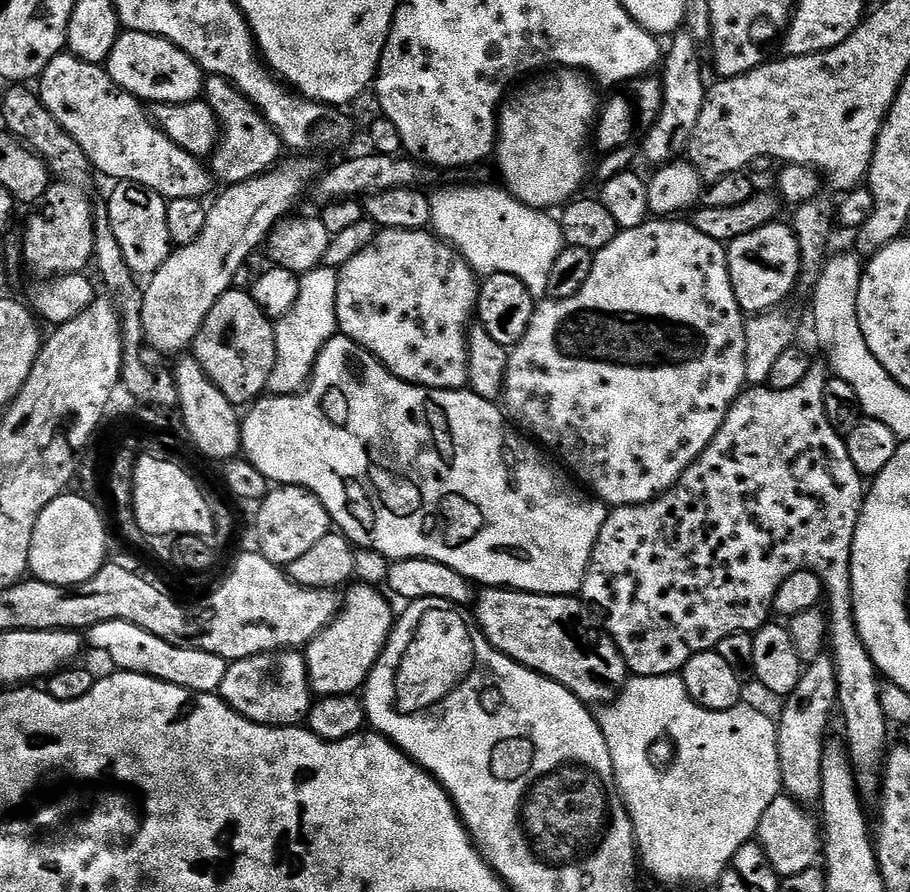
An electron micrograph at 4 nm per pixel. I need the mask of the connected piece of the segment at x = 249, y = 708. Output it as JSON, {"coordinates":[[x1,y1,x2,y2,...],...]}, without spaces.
{"coordinates":[[265,654,263,656,251,656,245,660,233,660,229,663,228,673,220,684,218,692,235,712,241,712,247,720,273,726,299,725,303,721,300,719,303,716,305,719,311,713,314,703,312,685,308,683,306,660,300,654,284,654,276,659,273,659,271,655]]}

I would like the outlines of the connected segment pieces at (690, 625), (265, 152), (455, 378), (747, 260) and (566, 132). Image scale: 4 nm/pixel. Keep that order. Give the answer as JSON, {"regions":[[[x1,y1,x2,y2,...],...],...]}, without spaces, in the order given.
{"regions":[[[816,362,806,374,806,378,802,378,802,382,798,382,798,386,790,390,773,392,760,386,749,387,732,403,732,409,726,414,718,434,714,434,710,446,706,446,703,454,693,464,688,465,688,469,680,477,680,482,675,488,671,488,651,504,612,508,609,511,602,526,602,534,598,534,598,542,594,546,592,561,584,579,582,596,597,613,604,612,603,627,612,635,629,669,635,675,671,676,685,668,690,658,694,658,694,654,719,649,722,638,730,638,730,634,739,632,749,634,759,632,769,623,771,616,768,615,773,615,778,590,794,574,805,570,815,572,824,583,826,605,828,604,829,608,827,611,831,614,831,631,856,631,856,617,852,610,852,543,864,509,866,480,854,466,854,462,850,462,845,437,839,436,834,426,830,426,824,401,824,391,829,379,829,373,824,373,823,366,820,362]],[[209,75,205,79,203,91,206,93,206,101,216,112,216,117,222,129,219,135,219,143,210,157,210,171,217,181,224,180,225,185,240,183,244,179,262,175,281,159,282,145,276,130,267,123,253,103,245,99,223,76]],[[385,227,377,231,372,243,367,244,361,252,354,254,350,262,346,262,338,270,338,294,336,295,336,323,343,335,358,342,370,354,374,354,398,378,423,388,462,388,469,383,468,375,468,336,466,329,469,327,468,315,471,317,476,310,476,299,480,289,478,287,477,273,473,272,449,245,441,242,431,231,413,230,410,228]],[[769,222,752,228,750,234,727,241,728,265,734,294,746,314,767,314,779,309,780,303,796,288,800,276,800,241,791,227]],[[576,70,565,71,561,76,564,76,561,80,540,80,530,85,525,92,518,93,516,101,503,109,498,120,494,160,500,163,500,172,505,180,503,183,517,200,531,204,537,210,551,209,551,204,563,205,569,199,568,192,579,186,584,176,584,164,580,161,580,124,591,125,598,116,596,96,591,86,584,81,587,79]]]}

